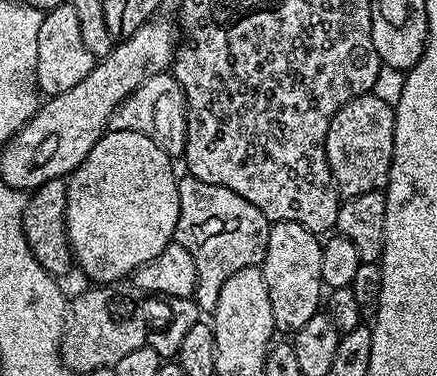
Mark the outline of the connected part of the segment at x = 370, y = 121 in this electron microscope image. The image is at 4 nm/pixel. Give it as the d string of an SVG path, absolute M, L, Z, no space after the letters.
M372 92L361 94L340 107L328 124L326 159L334 187L343 199L382 190L388 180L394 151L394 107Z

